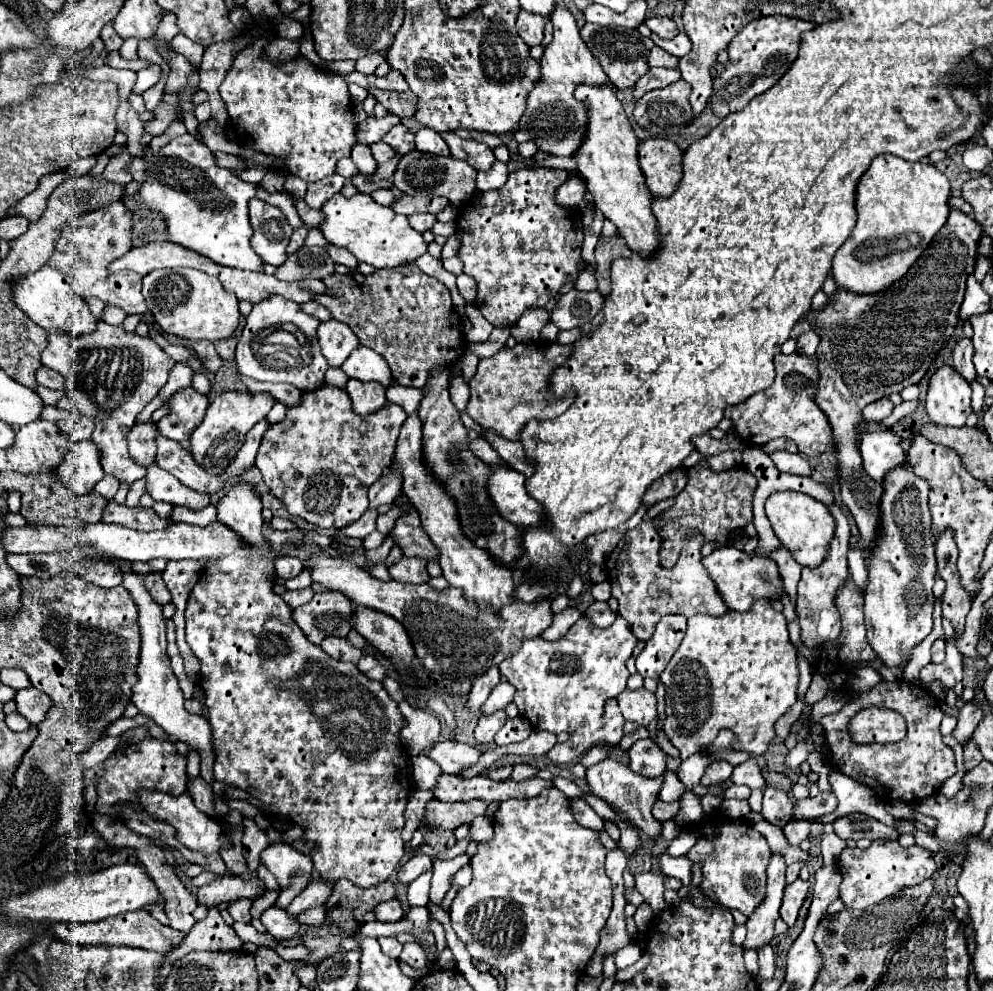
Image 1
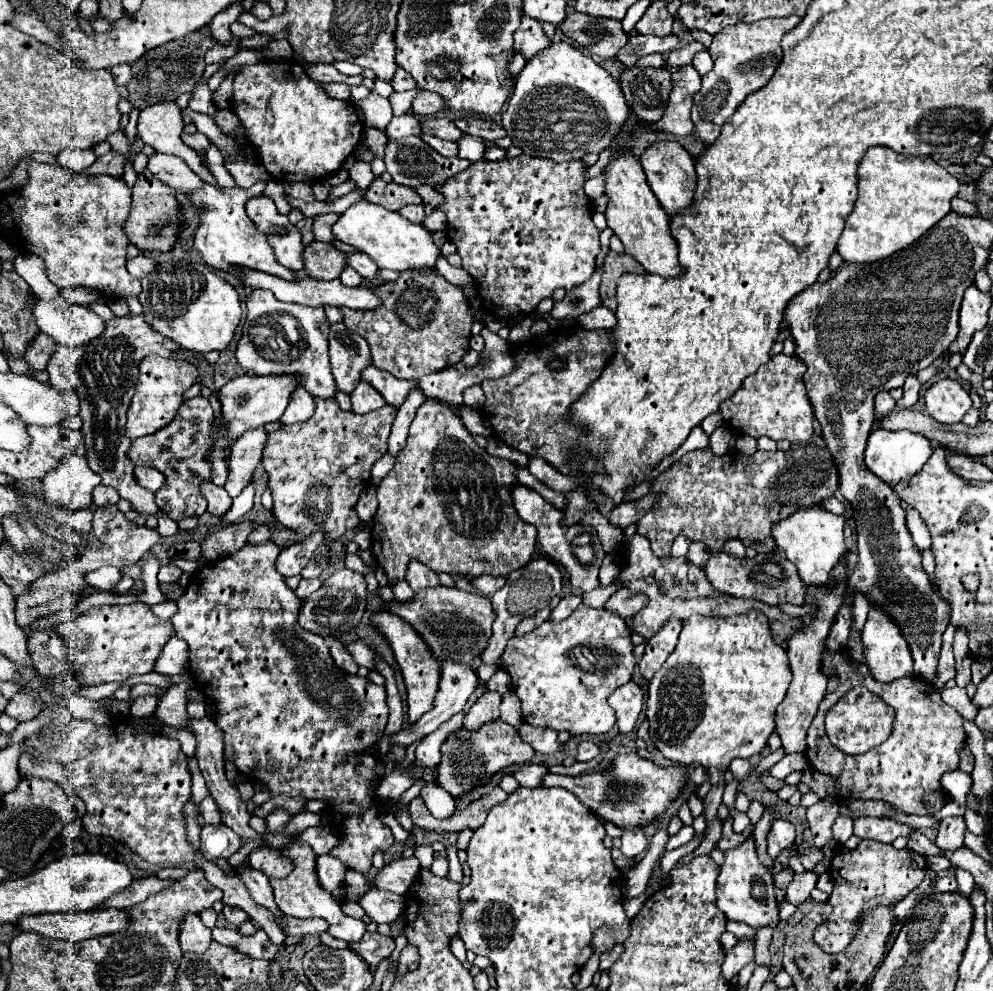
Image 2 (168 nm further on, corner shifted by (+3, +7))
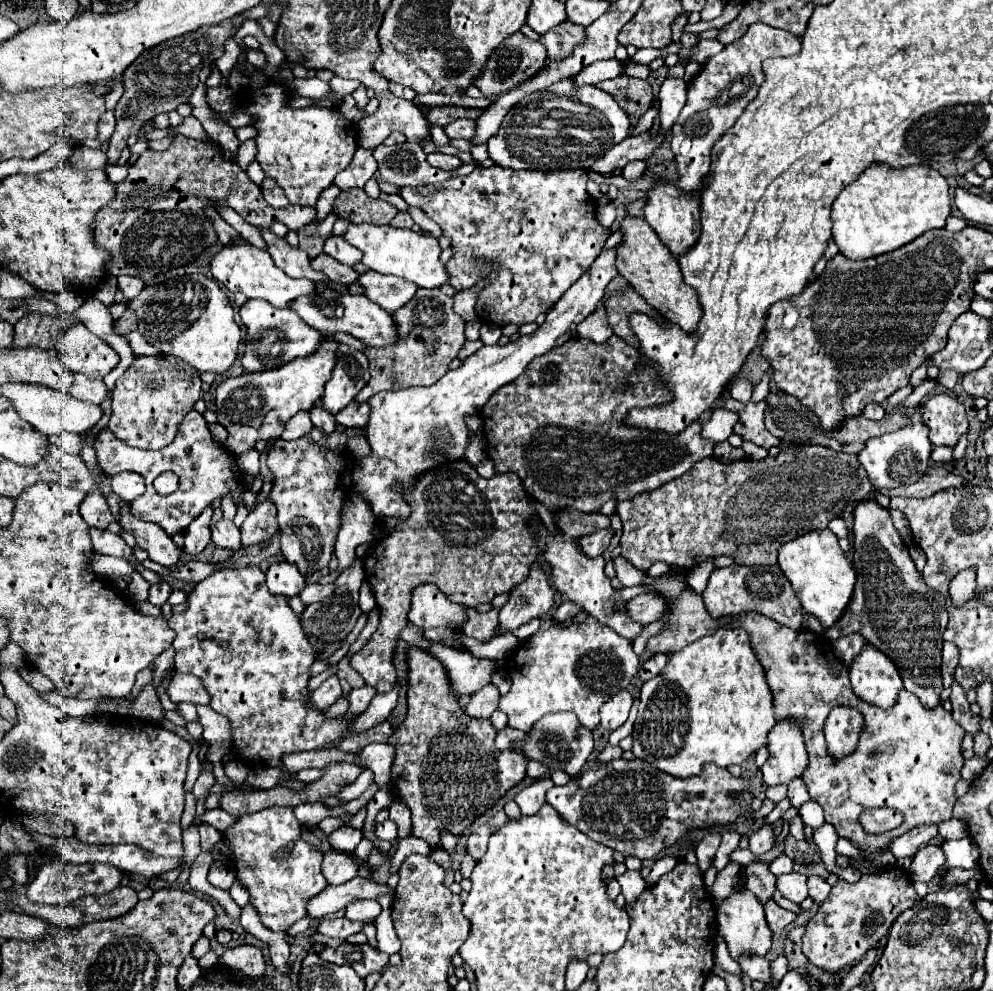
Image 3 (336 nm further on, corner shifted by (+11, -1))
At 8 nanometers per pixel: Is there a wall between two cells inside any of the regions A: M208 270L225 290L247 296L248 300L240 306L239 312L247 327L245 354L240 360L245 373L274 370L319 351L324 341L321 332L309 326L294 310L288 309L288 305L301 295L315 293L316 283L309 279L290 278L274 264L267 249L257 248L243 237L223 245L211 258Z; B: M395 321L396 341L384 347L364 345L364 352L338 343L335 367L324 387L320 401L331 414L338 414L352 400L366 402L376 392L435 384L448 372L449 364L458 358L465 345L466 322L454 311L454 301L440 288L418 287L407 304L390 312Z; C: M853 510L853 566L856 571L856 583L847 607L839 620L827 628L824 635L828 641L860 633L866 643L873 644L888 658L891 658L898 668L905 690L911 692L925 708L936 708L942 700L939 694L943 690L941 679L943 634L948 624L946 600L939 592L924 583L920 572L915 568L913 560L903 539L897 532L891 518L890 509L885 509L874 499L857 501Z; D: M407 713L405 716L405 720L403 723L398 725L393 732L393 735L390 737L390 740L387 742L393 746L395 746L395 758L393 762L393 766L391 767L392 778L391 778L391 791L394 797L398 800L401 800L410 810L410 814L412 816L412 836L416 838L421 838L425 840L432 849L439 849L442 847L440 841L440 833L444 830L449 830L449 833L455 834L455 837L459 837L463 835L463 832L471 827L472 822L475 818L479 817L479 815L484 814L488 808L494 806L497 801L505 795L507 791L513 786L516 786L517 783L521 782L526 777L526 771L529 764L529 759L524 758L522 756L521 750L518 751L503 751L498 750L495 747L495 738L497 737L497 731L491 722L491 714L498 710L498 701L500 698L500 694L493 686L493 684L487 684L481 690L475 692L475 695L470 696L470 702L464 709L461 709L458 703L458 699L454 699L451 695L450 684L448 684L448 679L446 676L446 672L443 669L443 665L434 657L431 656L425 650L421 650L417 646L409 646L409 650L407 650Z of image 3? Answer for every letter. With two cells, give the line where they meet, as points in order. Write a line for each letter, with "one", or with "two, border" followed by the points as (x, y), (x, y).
A: two, border (248, 299), (267, 299), (273, 305), (287, 309)
B: two, border (364, 352), (367, 359), (369, 378), (353, 398)
C: one
D: two, border (464, 709), (464, 713), (472, 718), (489, 719)

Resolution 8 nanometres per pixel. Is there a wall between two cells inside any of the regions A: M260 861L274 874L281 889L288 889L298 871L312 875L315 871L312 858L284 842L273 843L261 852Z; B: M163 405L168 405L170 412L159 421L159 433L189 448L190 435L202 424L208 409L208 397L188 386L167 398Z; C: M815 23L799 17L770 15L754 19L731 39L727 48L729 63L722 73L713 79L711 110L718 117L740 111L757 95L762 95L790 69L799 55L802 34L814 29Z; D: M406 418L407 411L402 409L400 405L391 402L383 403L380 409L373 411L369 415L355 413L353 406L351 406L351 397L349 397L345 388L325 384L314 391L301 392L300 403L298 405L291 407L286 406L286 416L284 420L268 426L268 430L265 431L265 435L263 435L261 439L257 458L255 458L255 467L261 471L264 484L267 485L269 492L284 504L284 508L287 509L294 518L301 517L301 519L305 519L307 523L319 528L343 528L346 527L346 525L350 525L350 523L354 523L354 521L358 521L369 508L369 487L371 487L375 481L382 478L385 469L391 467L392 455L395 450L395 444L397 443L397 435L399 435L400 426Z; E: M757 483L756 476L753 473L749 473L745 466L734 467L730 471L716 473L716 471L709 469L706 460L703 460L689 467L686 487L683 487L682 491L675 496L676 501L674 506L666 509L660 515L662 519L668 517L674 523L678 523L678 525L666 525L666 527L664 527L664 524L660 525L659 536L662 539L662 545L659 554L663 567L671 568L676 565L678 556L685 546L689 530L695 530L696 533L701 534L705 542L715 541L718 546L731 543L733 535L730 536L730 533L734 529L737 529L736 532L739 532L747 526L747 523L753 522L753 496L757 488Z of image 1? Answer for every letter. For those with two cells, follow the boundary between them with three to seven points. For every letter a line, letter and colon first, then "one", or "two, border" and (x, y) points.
A: one
B: one
C: one
D: one
E: one

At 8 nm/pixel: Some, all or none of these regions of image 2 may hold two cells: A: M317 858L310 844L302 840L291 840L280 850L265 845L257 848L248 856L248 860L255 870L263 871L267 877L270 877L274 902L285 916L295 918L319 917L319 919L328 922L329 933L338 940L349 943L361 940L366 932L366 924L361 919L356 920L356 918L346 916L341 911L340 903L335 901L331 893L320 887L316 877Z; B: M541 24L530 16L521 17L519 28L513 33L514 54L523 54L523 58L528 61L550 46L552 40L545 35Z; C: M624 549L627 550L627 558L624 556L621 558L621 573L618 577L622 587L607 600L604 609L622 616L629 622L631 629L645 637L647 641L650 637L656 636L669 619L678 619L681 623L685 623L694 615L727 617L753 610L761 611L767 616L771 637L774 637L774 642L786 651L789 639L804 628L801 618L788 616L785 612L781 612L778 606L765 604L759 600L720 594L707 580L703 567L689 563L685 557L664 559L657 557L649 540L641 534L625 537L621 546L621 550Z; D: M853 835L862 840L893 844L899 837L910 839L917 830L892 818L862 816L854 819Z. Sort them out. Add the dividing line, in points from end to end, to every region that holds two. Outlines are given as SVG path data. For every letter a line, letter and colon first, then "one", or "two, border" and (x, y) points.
A: two, border (280, 850), (280, 853), (290, 860), (292, 868), (284, 877), (270, 877)
B: one
C: two, border (622, 587), (639, 591), (647, 599), (646, 604), (627, 620)
D: one

